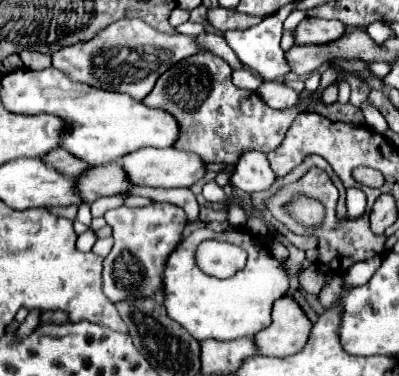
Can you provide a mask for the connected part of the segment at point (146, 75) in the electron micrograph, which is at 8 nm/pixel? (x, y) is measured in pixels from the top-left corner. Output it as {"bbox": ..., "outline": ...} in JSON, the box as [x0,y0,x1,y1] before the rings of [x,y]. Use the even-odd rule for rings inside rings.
{"bbox":[52,18,200,100],"outline":[[[140,18],[132,20],[118,20],[110,24],[106,30],[100,32],[100,36],[92,38],[90,42],[80,42],[74,46],[60,48],[52,54],[52,66],[62,70],[70,80],[104,88],[112,92],[126,92],[136,100],[144,100],[156,80],[172,68],[176,62],[184,60],[184,56],[198,54],[200,48],[196,46],[192,36],[186,34],[162,34],[156,32]]]}

